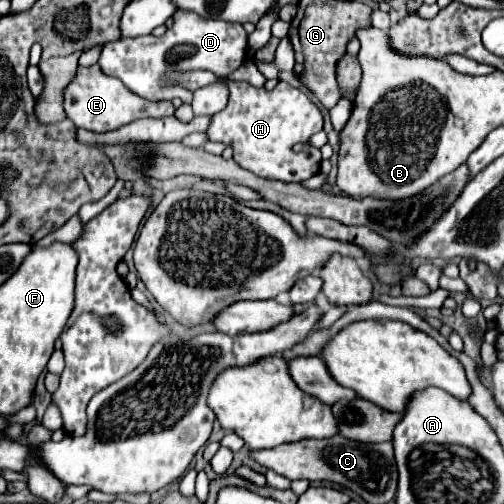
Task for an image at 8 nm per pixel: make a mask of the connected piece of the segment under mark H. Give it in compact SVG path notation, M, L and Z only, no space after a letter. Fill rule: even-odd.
M223 79L229 85L229 103L223 111L219 111L217 115L213 115L213 121L209 125L207 137L209 141L221 141L225 145L233 147L233 161L243 167L249 169L251 173L265 177L265 179L277 179L277 181L285 181L285 183L301 183L313 175L319 173L319 165L321 165L321 151L309 145L311 135L315 135L317 131L323 129L323 115L319 111L319 107L301 91L295 89L287 83L279 83L273 91L267 89L257 89L245 81L229 81ZM295 143L303 143L303 149L299 153L295 153L291 147Z

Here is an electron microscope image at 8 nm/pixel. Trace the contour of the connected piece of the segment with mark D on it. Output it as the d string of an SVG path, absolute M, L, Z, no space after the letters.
M177 11L173 15L173 27L169 27L165 31L165 35L161 37L153 37L153 35L143 35L143 37L129 37L129 39L119 39L113 43L107 43L101 51L99 57L99 67L103 69L105 75L117 77L131 93L147 99L147 101L171 101L175 97L179 97L183 103L191 103L193 93L183 89L183 87L163 87L159 81L165 73L177 69L177 71L191 71L191 69L205 69L215 73L217 77L227 77L229 73L233 73L237 67L243 65L245 61L245 51L247 51L247 33L239 23L227 23L221 19L203 19L197 13L191 11Z

